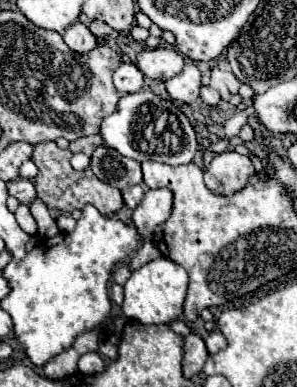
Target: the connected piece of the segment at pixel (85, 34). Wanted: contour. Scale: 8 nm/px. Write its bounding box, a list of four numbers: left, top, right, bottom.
[64,22,96,54]

